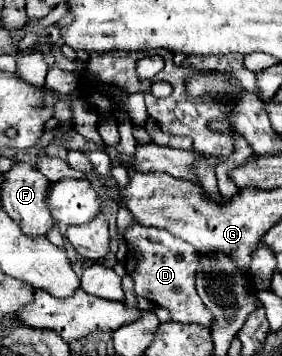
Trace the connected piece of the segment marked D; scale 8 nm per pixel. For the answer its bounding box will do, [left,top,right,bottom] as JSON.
[124,222,214,328]

